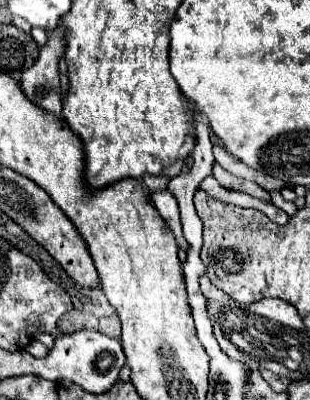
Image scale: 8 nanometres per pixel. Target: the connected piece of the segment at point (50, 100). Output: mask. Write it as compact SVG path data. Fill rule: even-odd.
M58 27L48 35L48 43L40 47L38 61L20 77L24 95L44 111L60 117L62 89L58 79L58 59L64 53L64 29Z

